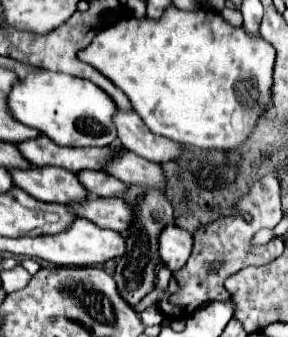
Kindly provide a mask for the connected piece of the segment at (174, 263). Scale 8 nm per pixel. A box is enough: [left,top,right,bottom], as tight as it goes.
[159,227,193,271]

